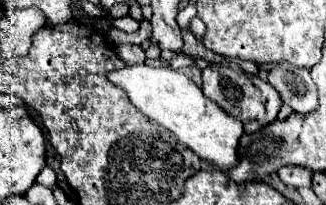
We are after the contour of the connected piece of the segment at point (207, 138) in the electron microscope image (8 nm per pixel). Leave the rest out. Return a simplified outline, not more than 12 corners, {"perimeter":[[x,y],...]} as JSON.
{"perimeter":[[127,65],[107,79],[203,161],[237,163],[243,127],[183,73]]}

